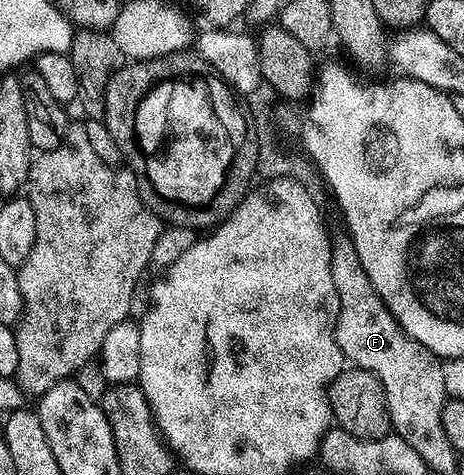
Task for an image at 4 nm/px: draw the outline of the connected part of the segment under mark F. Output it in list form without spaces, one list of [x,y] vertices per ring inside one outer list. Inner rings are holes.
[[[346,242],[332,249],[331,277],[339,296],[334,338],[343,352],[344,361],[354,367],[369,370],[381,382],[387,395],[387,409],[391,415],[394,435],[407,432],[415,440],[415,432],[423,436],[419,448],[431,448],[427,440],[435,440],[443,429],[443,407],[448,399],[443,373],[444,361],[421,342],[410,340],[397,326],[391,311],[377,294],[373,282],[365,274],[357,258],[357,250]]]

